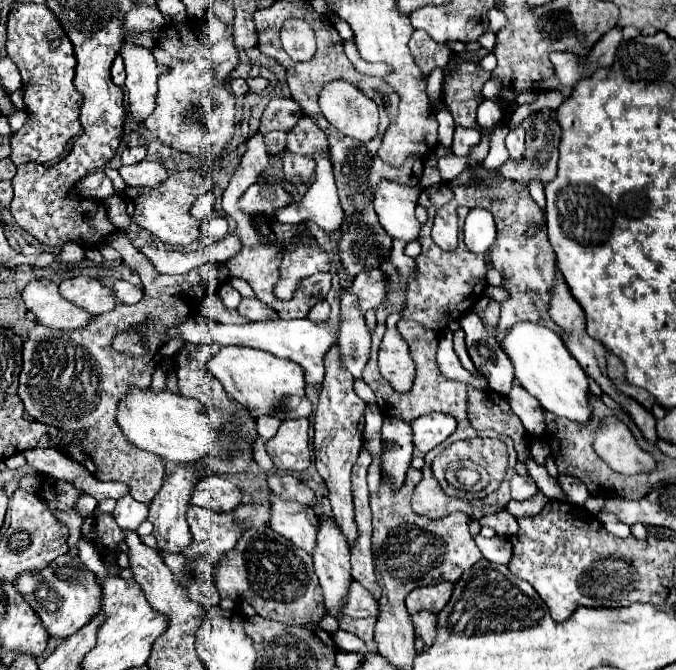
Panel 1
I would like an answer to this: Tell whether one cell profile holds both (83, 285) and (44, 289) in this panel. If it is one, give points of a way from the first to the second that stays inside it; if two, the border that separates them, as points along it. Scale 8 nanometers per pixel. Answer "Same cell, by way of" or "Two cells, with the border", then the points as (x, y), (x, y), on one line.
Two cells, with the border (57, 282), (62, 298), (79, 306), (82, 310), (86, 310), (92, 316)

